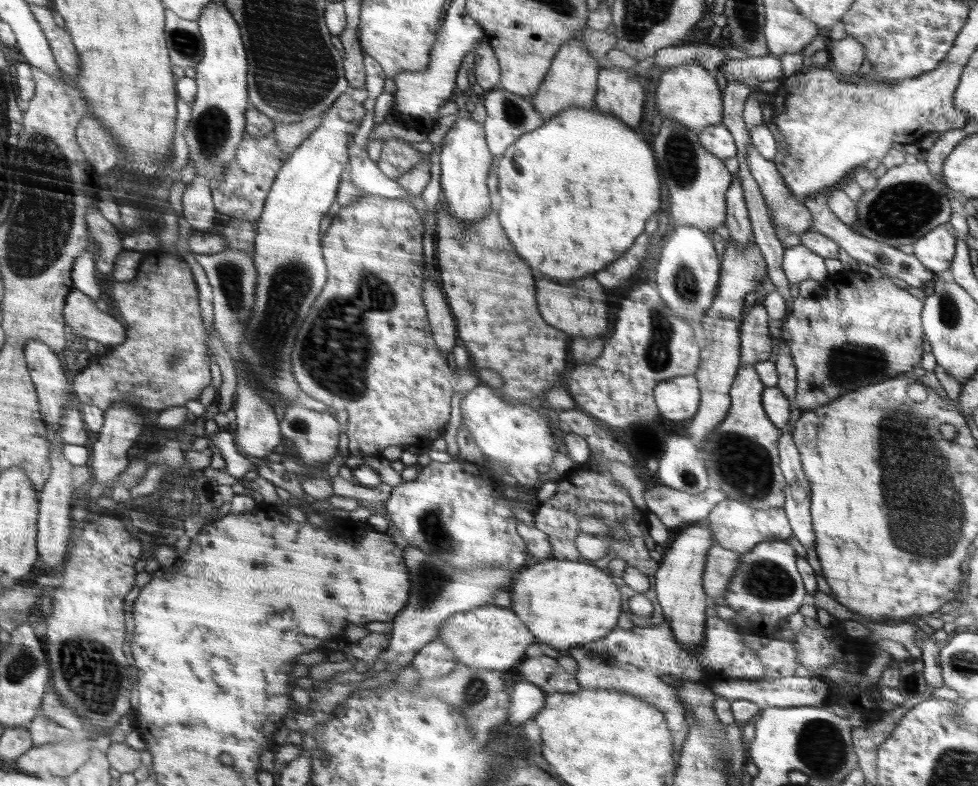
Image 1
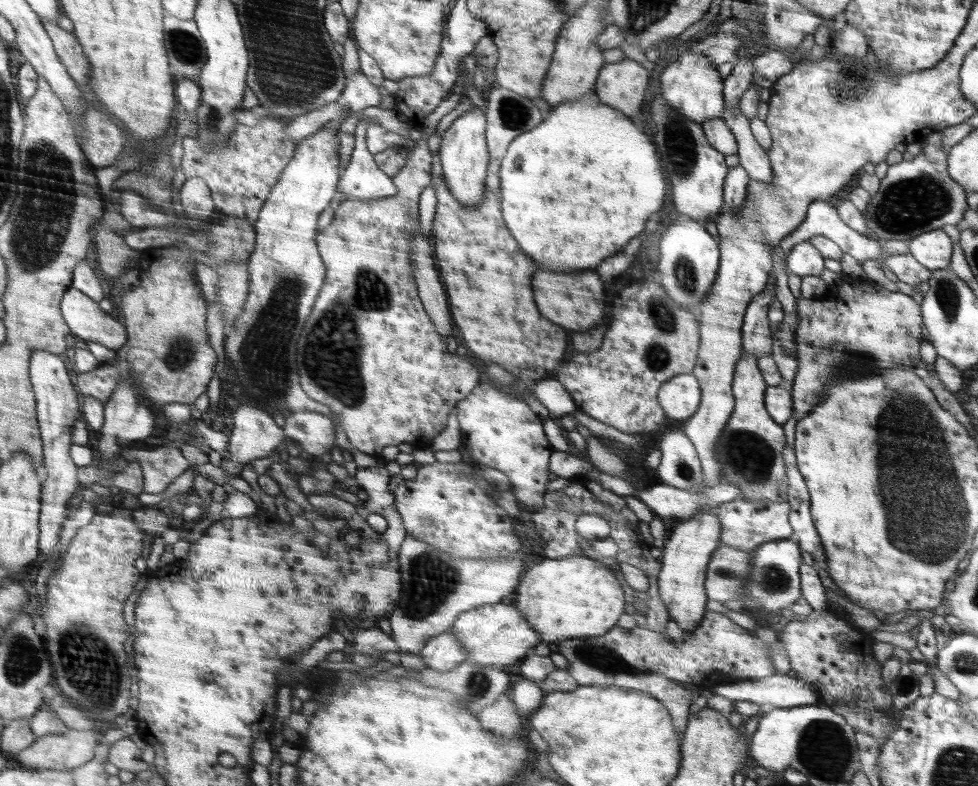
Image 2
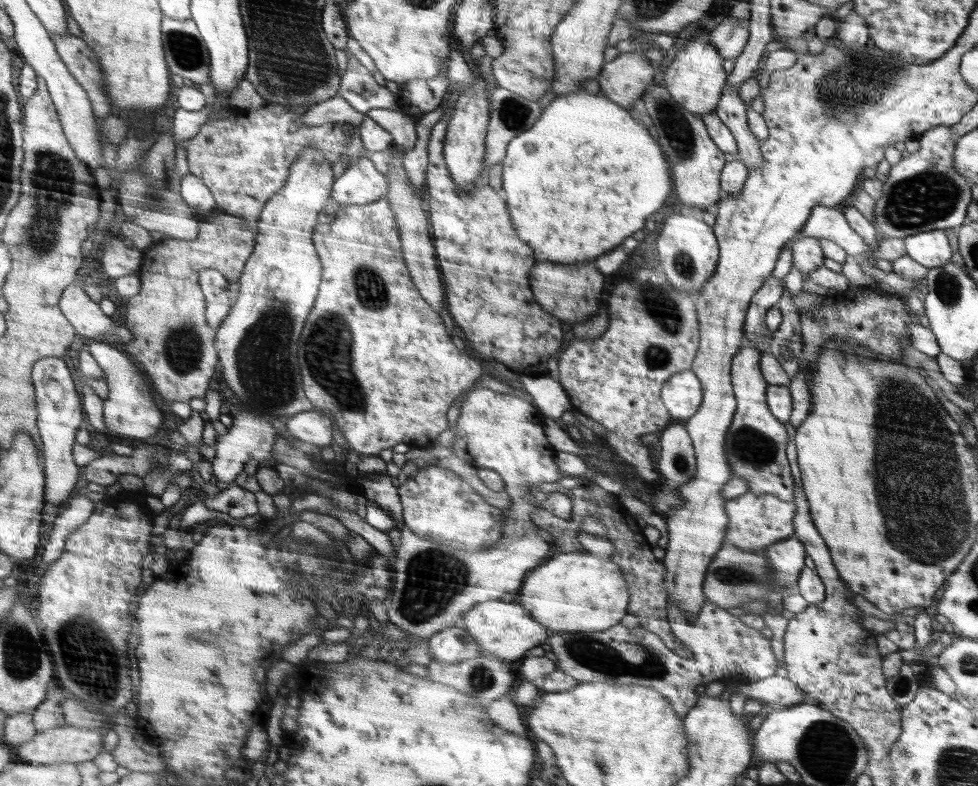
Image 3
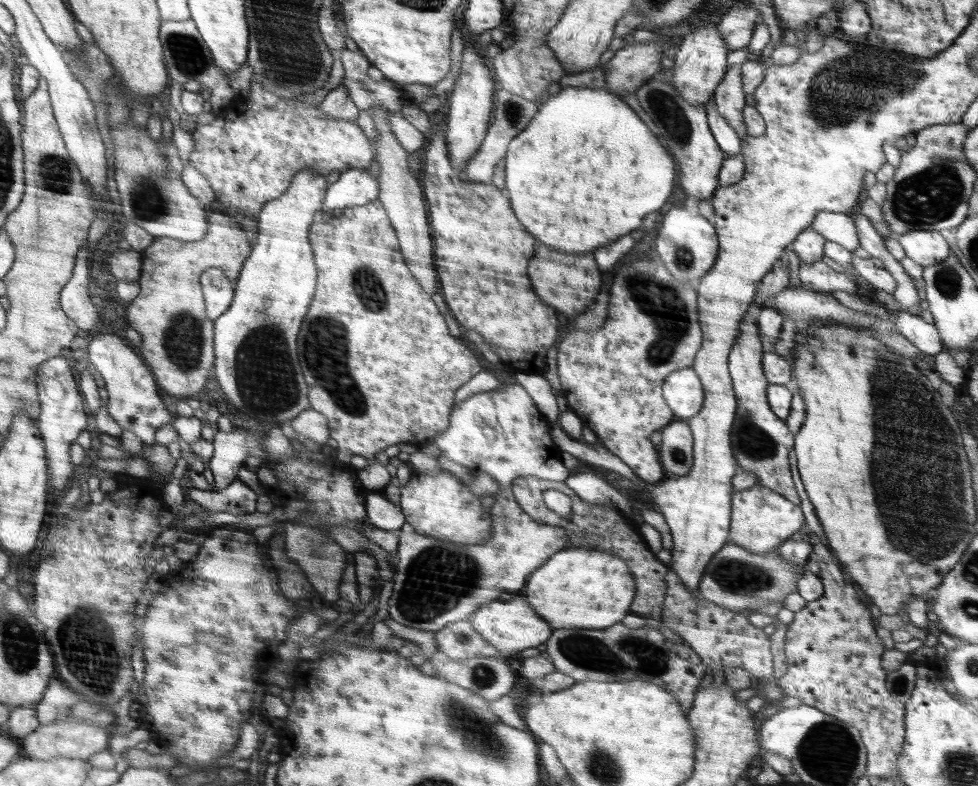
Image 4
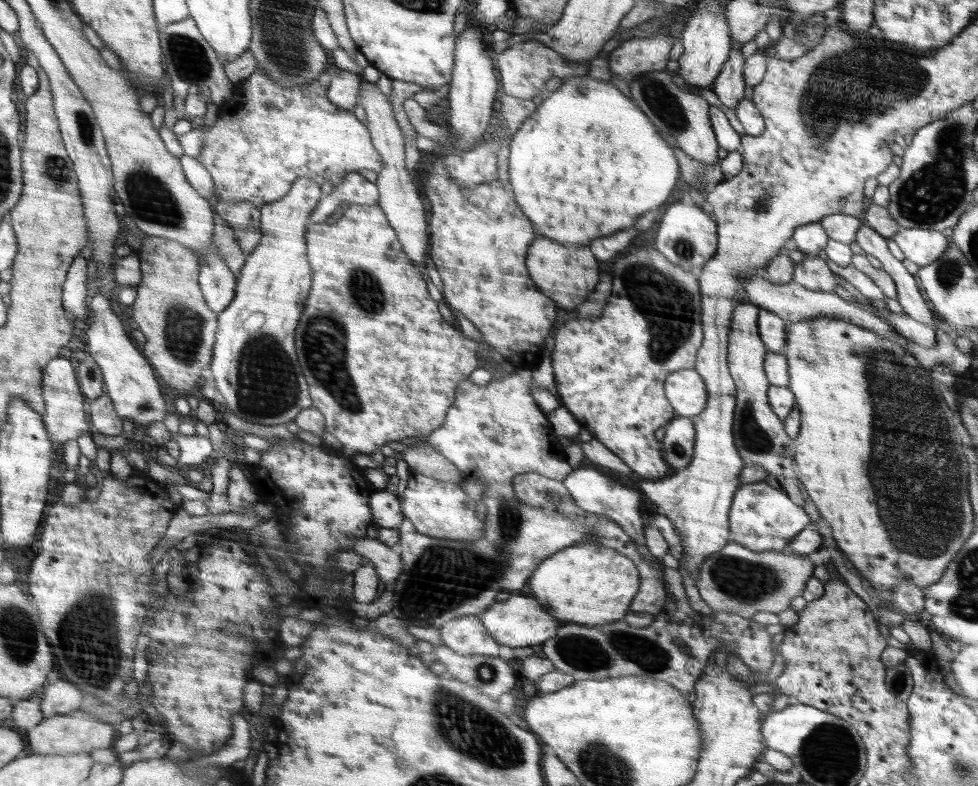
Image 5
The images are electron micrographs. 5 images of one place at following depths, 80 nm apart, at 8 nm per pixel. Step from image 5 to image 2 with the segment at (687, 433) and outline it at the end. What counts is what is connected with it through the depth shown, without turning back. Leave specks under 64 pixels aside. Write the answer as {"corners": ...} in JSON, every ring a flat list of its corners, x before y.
{"corners":[[682,430,666,431,660,438,662,457,658,476,663,483,698,492,703,484,703,467,698,450]]}

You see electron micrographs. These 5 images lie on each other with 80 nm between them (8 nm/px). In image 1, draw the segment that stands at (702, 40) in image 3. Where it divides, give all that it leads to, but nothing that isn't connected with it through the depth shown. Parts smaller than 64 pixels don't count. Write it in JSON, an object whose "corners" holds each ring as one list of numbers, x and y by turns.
{"corners":[[696,63,664,71,656,89,656,108,660,120,675,120,698,134,708,126,723,122,723,97,715,73]]}

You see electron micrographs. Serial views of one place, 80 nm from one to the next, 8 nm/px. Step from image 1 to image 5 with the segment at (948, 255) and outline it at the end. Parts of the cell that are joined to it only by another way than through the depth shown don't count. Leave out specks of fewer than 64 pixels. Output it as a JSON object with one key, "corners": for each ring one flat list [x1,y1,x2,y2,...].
{"corners":[[920,227,902,229,891,239,898,244,906,259,921,267,940,259,950,244,939,230]]}

